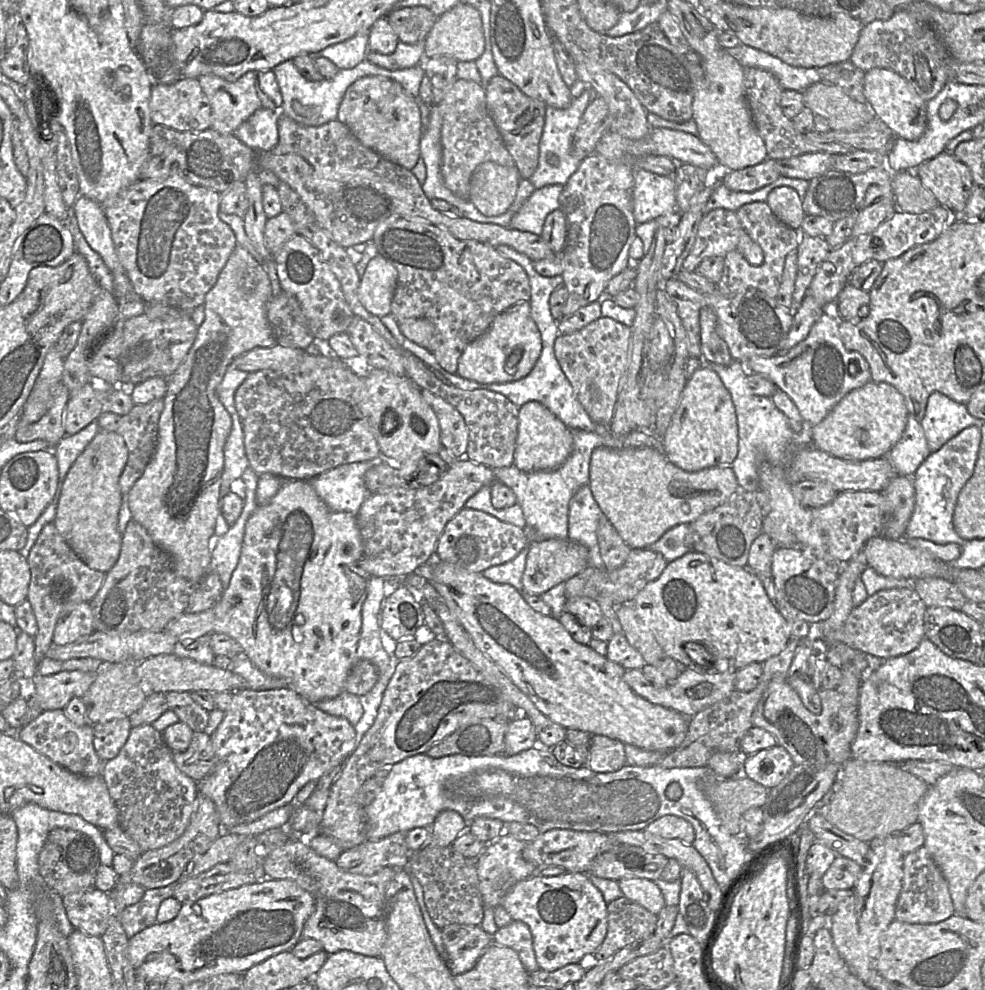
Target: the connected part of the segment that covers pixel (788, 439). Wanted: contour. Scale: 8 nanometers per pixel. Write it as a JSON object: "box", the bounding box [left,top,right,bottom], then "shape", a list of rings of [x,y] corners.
{"box":[687,358,810,492],"shape":[[[691,358],[688,362],[687,378],[697,369],[707,365],[714,370],[724,386],[731,394],[735,407],[738,424],[738,454],[731,468],[737,478],[740,491],[756,492],[759,489],[759,466],[766,462],[774,468],[783,468],[786,478],[791,484],[801,481],[801,477],[790,468],[794,451],[802,446],[808,445],[810,438],[806,433],[796,434],[790,427],[788,418],[774,405],[769,397],[754,395],[748,386],[749,371],[745,364],[733,360],[730,365],[723,366],[710,362],[704,362],[702,358]]]}

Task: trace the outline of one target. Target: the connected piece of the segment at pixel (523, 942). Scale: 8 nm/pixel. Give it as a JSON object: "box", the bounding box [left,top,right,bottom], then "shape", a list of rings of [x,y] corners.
{"box":[493,919,540,973],"shape":[[[512,919],[509,925],[498,929],[493,939],[493,943],[515,950],[529,973],[540,969],[536,960],[533,935],[524,922]]]}

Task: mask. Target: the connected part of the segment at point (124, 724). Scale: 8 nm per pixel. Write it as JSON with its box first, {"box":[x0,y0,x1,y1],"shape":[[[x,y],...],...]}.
{"box":[93,718,132,762],"shape":[[[131,718],[112,719],[93,725],[94,748],[103,762],[115,758],[132,729]]]}

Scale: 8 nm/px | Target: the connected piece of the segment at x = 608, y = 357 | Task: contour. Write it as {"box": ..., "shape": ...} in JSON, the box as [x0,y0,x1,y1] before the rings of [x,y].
{"box":[554,317,630,426],"shape":[[[599,317],[574,333],[559,334],[555,340],[554,354],[562,372],[587,414],[600,425],[610,426],[613,418],[619,382],[627,366],[630,336],[630,327]]]}

